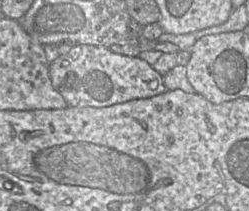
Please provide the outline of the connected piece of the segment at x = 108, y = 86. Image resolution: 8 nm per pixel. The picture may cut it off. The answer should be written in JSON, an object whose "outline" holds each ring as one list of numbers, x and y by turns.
{"outline":[[75,44,67,53,59,55,49,63,49,77,52,87,65,100,68,106,108,106,133,99,149,98,163,93,163,75,153,70,138,56,125,56,110,51,103,46]]}

